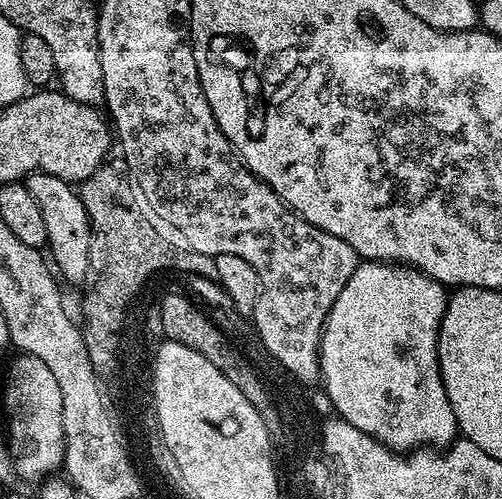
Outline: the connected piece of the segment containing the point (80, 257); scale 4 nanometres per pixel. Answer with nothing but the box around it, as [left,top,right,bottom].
[25,172,91,280]

